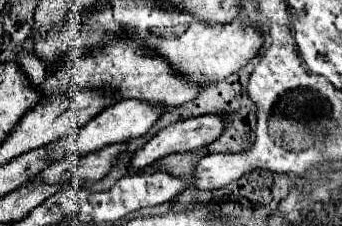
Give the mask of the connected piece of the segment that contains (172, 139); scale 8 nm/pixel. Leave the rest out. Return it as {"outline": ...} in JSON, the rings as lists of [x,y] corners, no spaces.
{"outline":[[[219,113],[201,115],[187,121],[177,121],[159,131],[143,149],[135,153],[131,165],[143,169],[171,153],[185,153],[211,145],[223,133],[223,117]]]}

